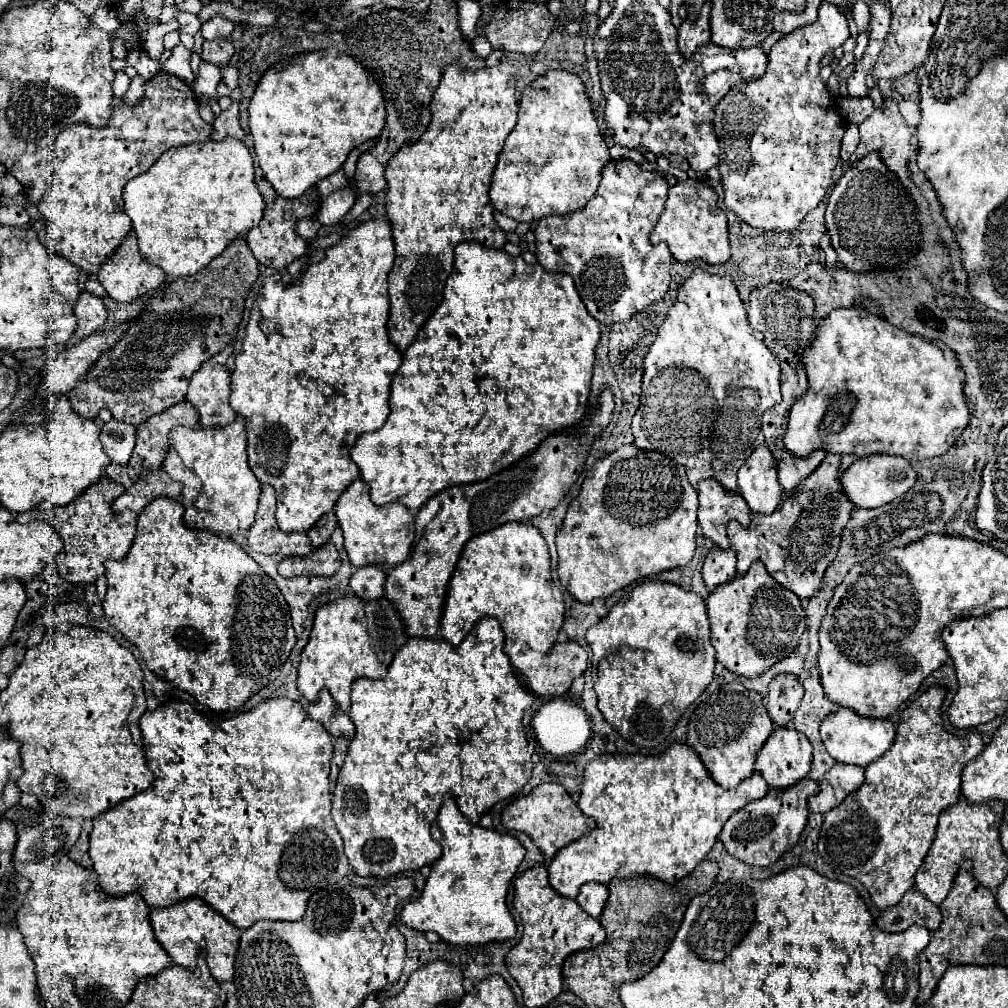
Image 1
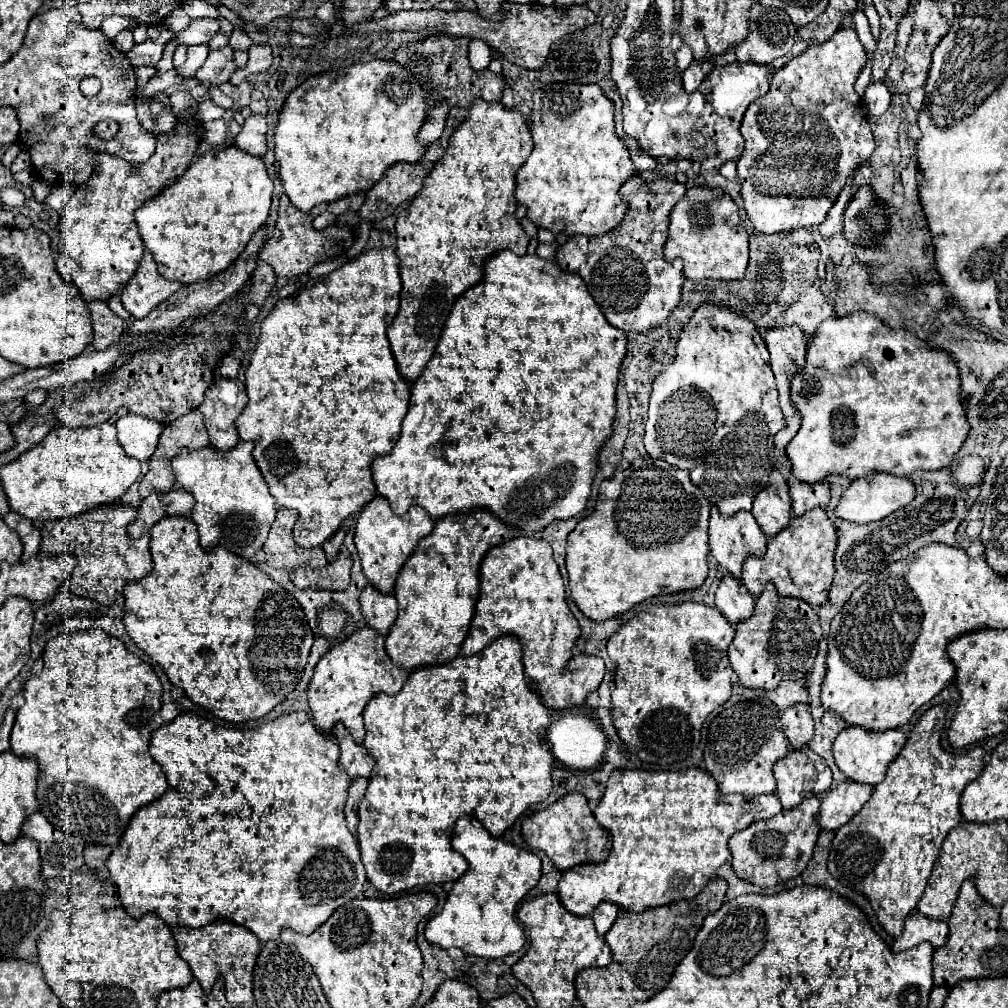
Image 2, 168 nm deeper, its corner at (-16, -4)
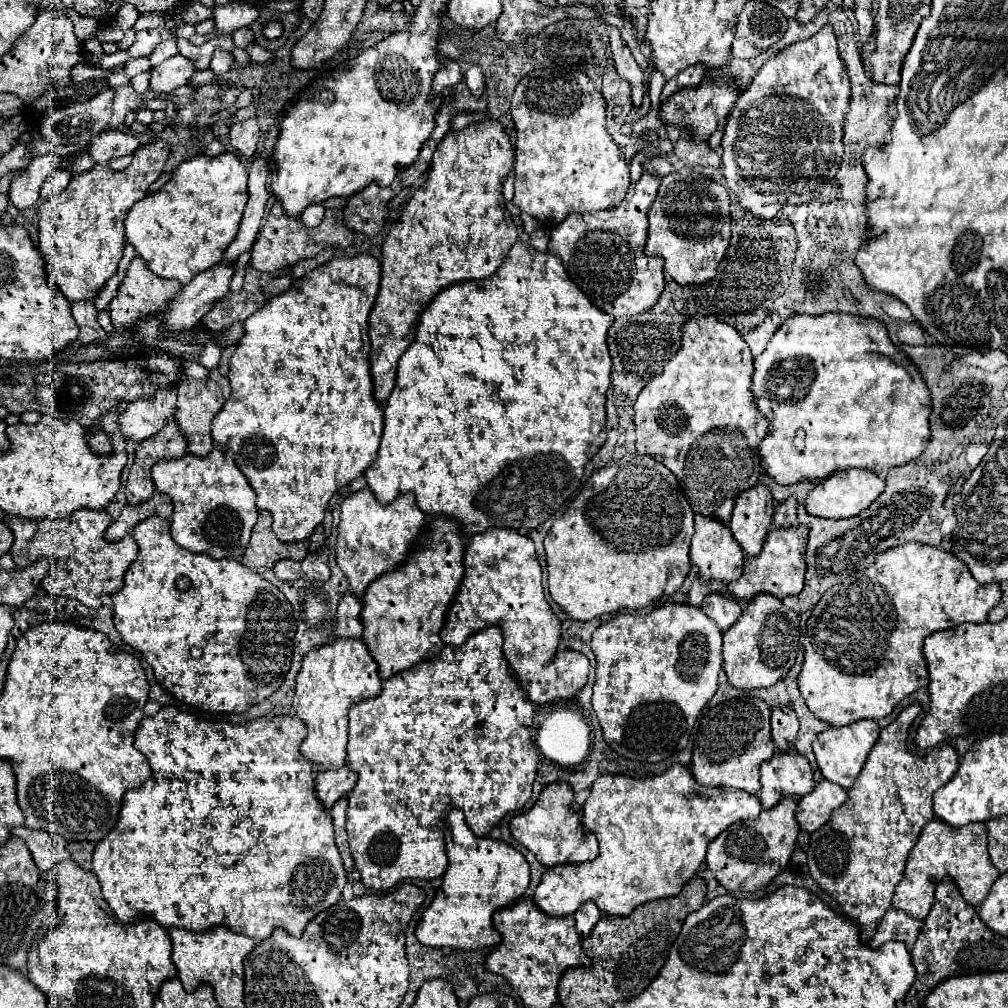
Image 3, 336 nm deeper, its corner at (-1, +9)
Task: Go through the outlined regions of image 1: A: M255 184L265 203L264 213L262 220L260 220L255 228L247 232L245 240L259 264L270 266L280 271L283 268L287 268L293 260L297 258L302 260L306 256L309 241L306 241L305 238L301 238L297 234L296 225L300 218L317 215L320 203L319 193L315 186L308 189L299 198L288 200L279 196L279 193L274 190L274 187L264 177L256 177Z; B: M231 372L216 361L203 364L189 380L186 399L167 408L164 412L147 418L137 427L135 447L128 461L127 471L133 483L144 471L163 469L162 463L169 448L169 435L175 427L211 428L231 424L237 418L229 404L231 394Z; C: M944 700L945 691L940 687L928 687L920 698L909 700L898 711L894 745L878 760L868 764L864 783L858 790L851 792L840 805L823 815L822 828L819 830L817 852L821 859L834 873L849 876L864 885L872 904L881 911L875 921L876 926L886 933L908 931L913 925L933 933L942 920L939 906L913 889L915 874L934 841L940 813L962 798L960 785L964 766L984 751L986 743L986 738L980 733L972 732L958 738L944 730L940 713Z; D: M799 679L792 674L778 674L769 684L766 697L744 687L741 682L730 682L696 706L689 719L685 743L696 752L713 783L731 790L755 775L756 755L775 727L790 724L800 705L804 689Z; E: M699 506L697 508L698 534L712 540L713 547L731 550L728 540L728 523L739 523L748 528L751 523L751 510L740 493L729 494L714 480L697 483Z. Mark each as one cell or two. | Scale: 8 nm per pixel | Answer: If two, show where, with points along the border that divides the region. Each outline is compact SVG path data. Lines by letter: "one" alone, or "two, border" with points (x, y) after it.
A: one
B: two, border (185, 400), (196, 410), (198, 425)
C: two, border (912, 889), (893, 905), (881, 911)
D: two, border (763, 697), (762, 702), (767, 715), (775, 726)
E: one

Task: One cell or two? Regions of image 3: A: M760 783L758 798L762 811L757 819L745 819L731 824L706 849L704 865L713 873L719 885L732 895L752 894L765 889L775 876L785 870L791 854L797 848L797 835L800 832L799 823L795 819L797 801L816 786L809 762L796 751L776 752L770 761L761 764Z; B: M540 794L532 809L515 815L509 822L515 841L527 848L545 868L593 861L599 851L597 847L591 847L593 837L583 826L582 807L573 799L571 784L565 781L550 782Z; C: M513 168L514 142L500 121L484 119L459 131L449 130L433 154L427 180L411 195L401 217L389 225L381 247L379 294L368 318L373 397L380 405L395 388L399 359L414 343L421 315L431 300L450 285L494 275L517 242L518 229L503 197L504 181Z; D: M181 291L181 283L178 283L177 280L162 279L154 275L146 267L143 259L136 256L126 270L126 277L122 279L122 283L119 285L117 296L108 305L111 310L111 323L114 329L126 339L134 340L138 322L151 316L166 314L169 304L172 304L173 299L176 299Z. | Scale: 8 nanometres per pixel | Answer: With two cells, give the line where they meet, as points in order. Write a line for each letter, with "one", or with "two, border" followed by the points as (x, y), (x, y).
A: two, border (796, 801), (792, 796), (784, 797), (774, 806), (762, 810)
B: one
C: one
D: one

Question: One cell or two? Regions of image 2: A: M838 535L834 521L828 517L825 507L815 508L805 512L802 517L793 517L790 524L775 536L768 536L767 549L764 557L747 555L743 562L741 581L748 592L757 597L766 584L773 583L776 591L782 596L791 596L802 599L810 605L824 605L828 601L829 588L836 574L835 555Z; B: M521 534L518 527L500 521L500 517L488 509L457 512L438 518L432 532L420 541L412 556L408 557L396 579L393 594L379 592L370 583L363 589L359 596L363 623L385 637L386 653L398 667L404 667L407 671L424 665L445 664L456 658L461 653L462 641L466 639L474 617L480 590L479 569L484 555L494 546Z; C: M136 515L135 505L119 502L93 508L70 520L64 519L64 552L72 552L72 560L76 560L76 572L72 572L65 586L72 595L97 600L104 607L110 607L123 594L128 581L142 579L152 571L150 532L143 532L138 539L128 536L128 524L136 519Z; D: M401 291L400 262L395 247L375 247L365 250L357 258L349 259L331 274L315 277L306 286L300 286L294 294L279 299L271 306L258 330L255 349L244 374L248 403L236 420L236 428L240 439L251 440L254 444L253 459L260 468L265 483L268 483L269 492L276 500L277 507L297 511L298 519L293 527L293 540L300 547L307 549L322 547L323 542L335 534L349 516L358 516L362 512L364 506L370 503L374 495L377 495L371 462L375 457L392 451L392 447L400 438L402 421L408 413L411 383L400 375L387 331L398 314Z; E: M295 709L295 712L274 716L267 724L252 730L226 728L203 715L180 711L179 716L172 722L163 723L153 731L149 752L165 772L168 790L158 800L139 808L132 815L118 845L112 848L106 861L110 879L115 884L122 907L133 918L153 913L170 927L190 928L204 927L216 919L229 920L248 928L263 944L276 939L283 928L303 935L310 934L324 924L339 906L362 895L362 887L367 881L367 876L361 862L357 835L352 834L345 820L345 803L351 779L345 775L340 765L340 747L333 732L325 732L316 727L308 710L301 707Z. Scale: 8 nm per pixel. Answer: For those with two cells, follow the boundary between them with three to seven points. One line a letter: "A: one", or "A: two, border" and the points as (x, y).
A: one
B: two, border (392, 595), (397, 603), (396, 617), (385, 637)
C: one
D: one
E: one

